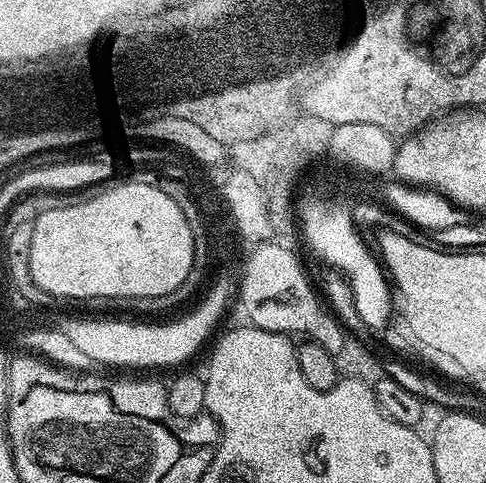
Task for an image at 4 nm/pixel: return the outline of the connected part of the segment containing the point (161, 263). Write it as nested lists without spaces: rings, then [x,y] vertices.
[[[125,180],[120,186],[104,189],[103,194],[91,199],[83,204],[76,204],[71,208],[56,208],[51,212],[45,212],[35,221],[33,228],[33,242],[29,252],[29,268],[31,269],[33,280],[45,292],[51,294],[56,299],[76,298],[82,300],[91,296],[109,297],[159,297],[171,294],[190,274],[190,269],[194,264],[194,240],[189,224],[186,223],[185,216],[181,208],[173,202],[163,191],[159,191],[157,186],[149,184],[135,184],[132,180]]]

